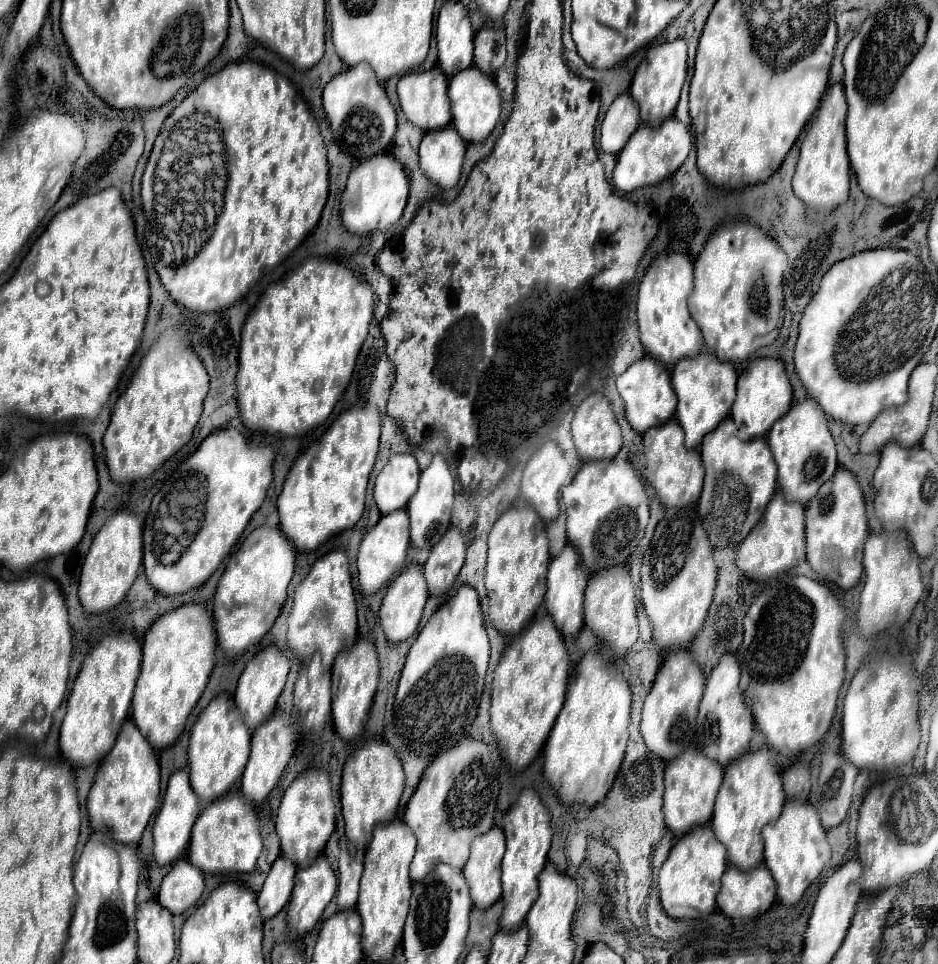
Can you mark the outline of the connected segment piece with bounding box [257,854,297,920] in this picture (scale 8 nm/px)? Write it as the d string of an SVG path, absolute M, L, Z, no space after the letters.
M279 856L275 864L271 866L271 872L257 894L261 918L269 920L277 912L283 910L283 906L289 902L291 892L293 892L293 876L295 876L295 864L287 856Z

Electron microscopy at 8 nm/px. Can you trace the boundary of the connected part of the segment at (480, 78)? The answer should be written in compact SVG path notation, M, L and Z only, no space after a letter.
M475 66L463 72L457 72L449 80L449 100L451 100L453 128L457 128L459 136L465 142L485 142L487 136L497 126L499 114L501 114L501 96L495 80L479 72L479 68Z

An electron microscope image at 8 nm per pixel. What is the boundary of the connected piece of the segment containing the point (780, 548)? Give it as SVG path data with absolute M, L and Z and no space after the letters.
M777 492L763 518L755 524L749 536L737 550L737 566L753 580L775 578L805 560L805 506L799 502L787 502L781 492Z

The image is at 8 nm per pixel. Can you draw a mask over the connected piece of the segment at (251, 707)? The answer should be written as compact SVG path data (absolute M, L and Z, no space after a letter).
M267 646L261 650L243 670L237 690L235 690L235 706L241 712L247 728L253 732L257 726L261 726L277 708L277 698L283 692L285 680L289 674L289 658L285 652L281 652L275 646Z

